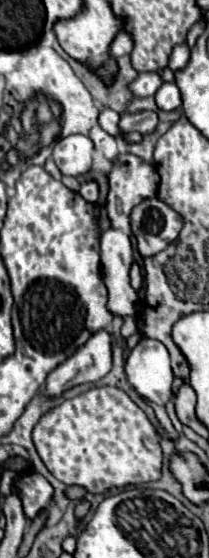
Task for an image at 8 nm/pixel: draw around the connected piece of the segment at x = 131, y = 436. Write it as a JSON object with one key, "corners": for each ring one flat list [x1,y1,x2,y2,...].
{"corners":[[112,386,88,390,46,412,32,430,32,442,44,466,60,482,84,486,94,494,154,482,162,470,162,448,152,422,124,390]]}

